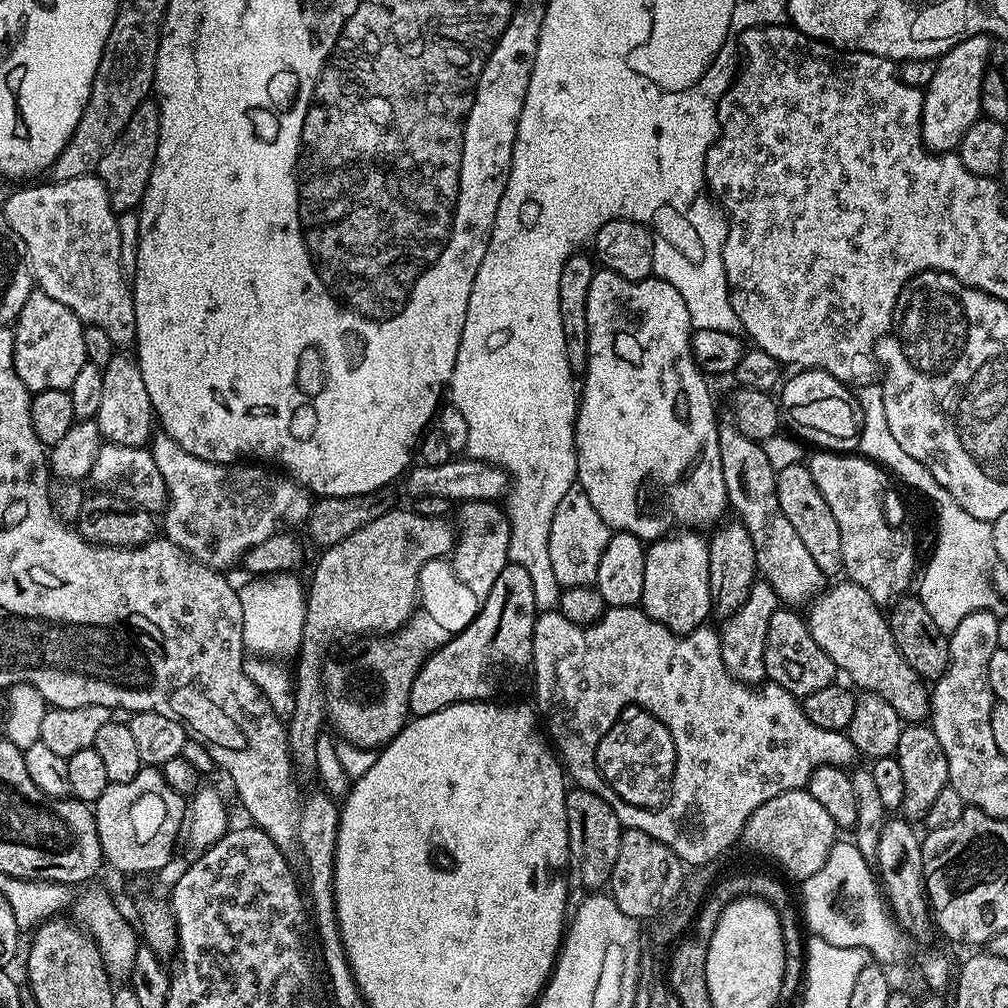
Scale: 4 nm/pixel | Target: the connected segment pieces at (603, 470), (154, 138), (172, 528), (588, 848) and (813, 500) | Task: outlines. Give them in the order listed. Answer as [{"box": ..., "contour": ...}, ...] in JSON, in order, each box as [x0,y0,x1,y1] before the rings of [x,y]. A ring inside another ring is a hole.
[{"box":[576,267,730,542],"contour":[[[601,267],[590,282],[590,294],[586,294],[586,322],[588,323],[588,365],[582,373],[582,387],[578,392],[576,410],[576,478],[593,503],[594,509],[610,529],[629,532],[645,542],[660,540],[677,530],[705,530],[719,525],[725,519],[724,511],[730,505],[726,494],[726,478],[720,461],[720,426],[716,408],[712,405],[712,392],[708,389],[705,373],[701,372],[692,353],[692,319],[682,294],[667,278],[627,280]]]},{"box":[95,99,160,214],"contour":[[[155,99],[144,100],[134,114],[130,114],[130,122],[118,134],[118,138],[102,154],[100,165],[95,175],[100,177],[106,186],[111,206],[119,214],[137,209],[144,198],[146,186],[150,182],[150,174],[154,170],[154,158],[158,154],[158,138],[160,137],[160,107]]]},{"box":[150,430,314,570],"contour":[[[162,430],[155,433],[150,451],[168,491],[168,506],[162,513],[163,535],[182,550],[186,550],[186,554],[211,568],[228,570],[231,564],[239,565],[245,554],[258,546],[258,542],[266,542],[266,538],[281,531],[282,526],[292,526],[288,524],[296,524],[299,520],[300,523],[307,521],[312,509],[314,500],[308,489],[279,471],[267,472],[264,469],[267,467],[257,466],[252,462],[215,464],[203,460],[182,450],[182,446],[178,446],[178,442],[174,442],[174,438],[170,438]]]},{"box":[566,787,622,890],"contour":[[[573,787],[566,798],[566,822],[568,823],[568,858],[571,871],[588,887],[588,890],[604,890],[612,883],[614,862],[618,862],[618,846],[622,825],[605,800],[585,788]]]},{"box":[776,463,844,577],"contour":[[[807,463],[791,464],[779,469],[776,473],[776,493],[782,514],[786,514],[786,518],[790,518],[790,523],[794,525],[794,530],[798,530],[798,538],[802,538],[802,543],[813,556],[818,570],[822,570],[825,577],[839,577],[844,567],[842,534],[838,534],[838,522],[834,522],[834,514],[830,514],[830,506],[826,506],[826,498],[822,498],[822,490],[818,490]]]}]

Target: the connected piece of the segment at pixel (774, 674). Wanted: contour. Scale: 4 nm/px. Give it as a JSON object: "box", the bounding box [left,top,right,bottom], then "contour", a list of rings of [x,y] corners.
{"box":[766,606,838,698],"contour":[[[788,606],[776,609],[774,618],[770,618],[770,630],[766,634],[766,670],[767,679],[773,684],[782,686],[790,695],[803,698],[814,694],[814,690],[822,690],[830,686],[837,679],[838,669],[836,663],[814,642],[814,634],[810,634],[807,619],[800,616],[799,611]]]}

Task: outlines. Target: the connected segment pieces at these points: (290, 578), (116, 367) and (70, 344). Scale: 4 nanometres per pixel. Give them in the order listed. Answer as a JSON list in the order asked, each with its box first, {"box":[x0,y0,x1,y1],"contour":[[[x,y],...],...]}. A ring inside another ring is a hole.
[{"box":[239,574,306,658],"contour":[[[269,574],[263,578],[249,579],[249,584],[239,589],[242,602],[242,638],[249,653],[261,658],[292,658],[299,653],[306,622],[306,592],[294,577],[292,574]]]},{"box":[94,354,154,447],"contour":[[[115,354],[103,369],[102,399],[94,417],[101,437],[118,446],[145,447],[154,436],[154,413],[150,394],[146,394],[146,382],[142,382],[140,365],[131,355]]]},{"box":[12,290,89,392],"contour":[[[39,290],[30,293],[12,328],[14,370],[18,370],[18,378],[22,378],[29,392],[71,388],[78,370],[89,363],[83,341],[84,327],[84,321],[78,319],[70,306],[62,306],[62,302]]]}]

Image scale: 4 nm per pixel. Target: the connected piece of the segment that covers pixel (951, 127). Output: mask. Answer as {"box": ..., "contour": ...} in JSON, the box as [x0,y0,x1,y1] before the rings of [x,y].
{"box":[922,36,992,152],"contour":[[[987,36],[966,38],[936,60],[934,78],[930,78],[930,86],[923,89],[922,138],[928,151],[956,152],[966,130],[981,119],[982,82],[990,70],[988,59],[992,56],[992,44]]]}

